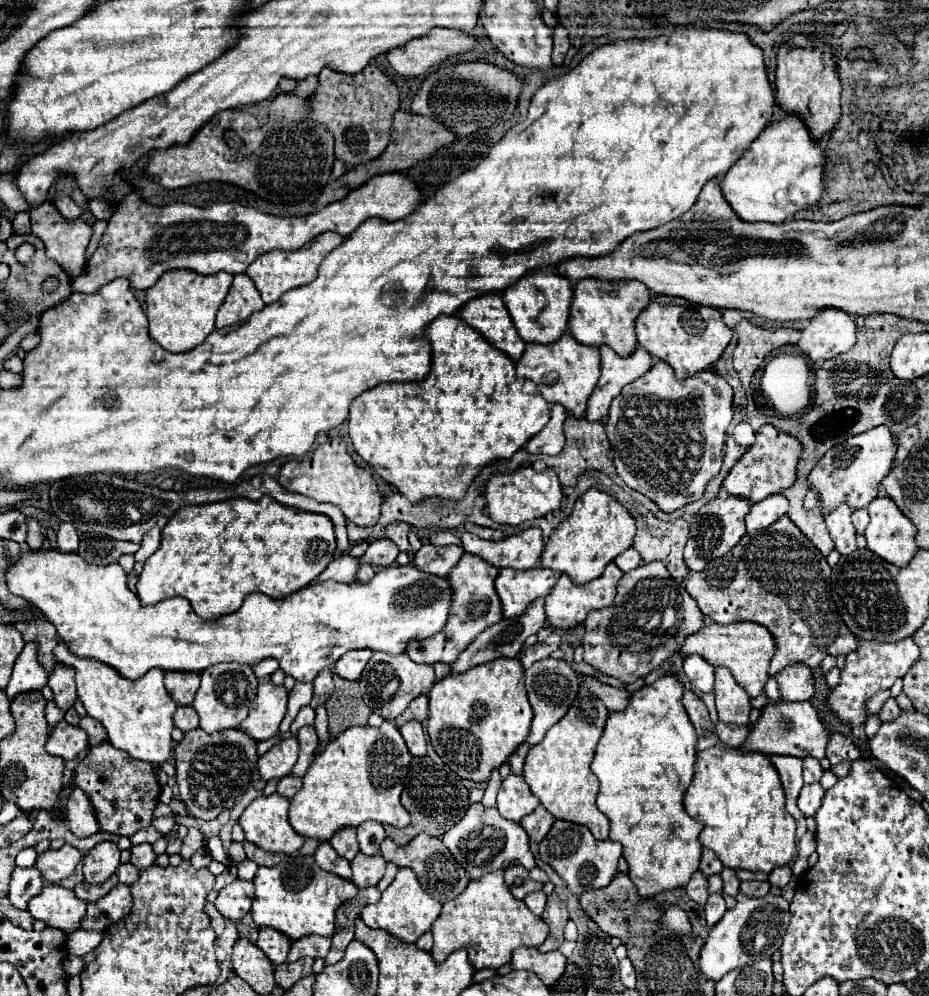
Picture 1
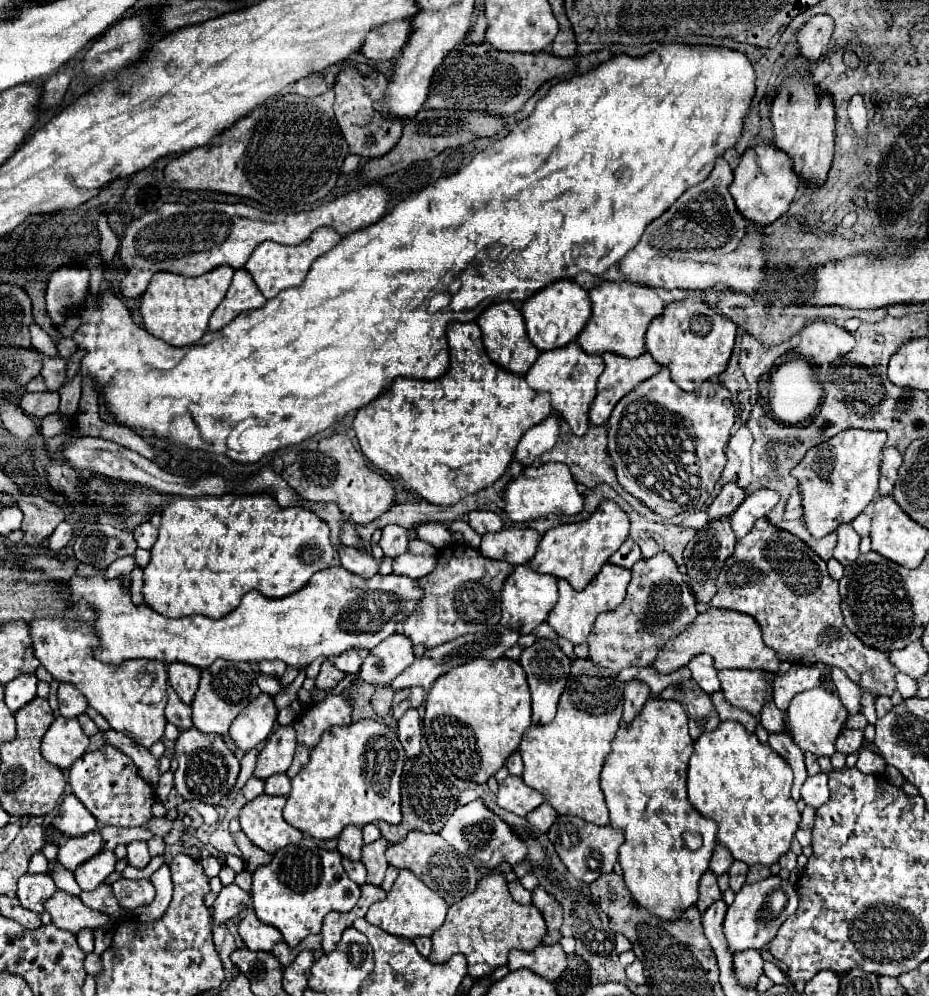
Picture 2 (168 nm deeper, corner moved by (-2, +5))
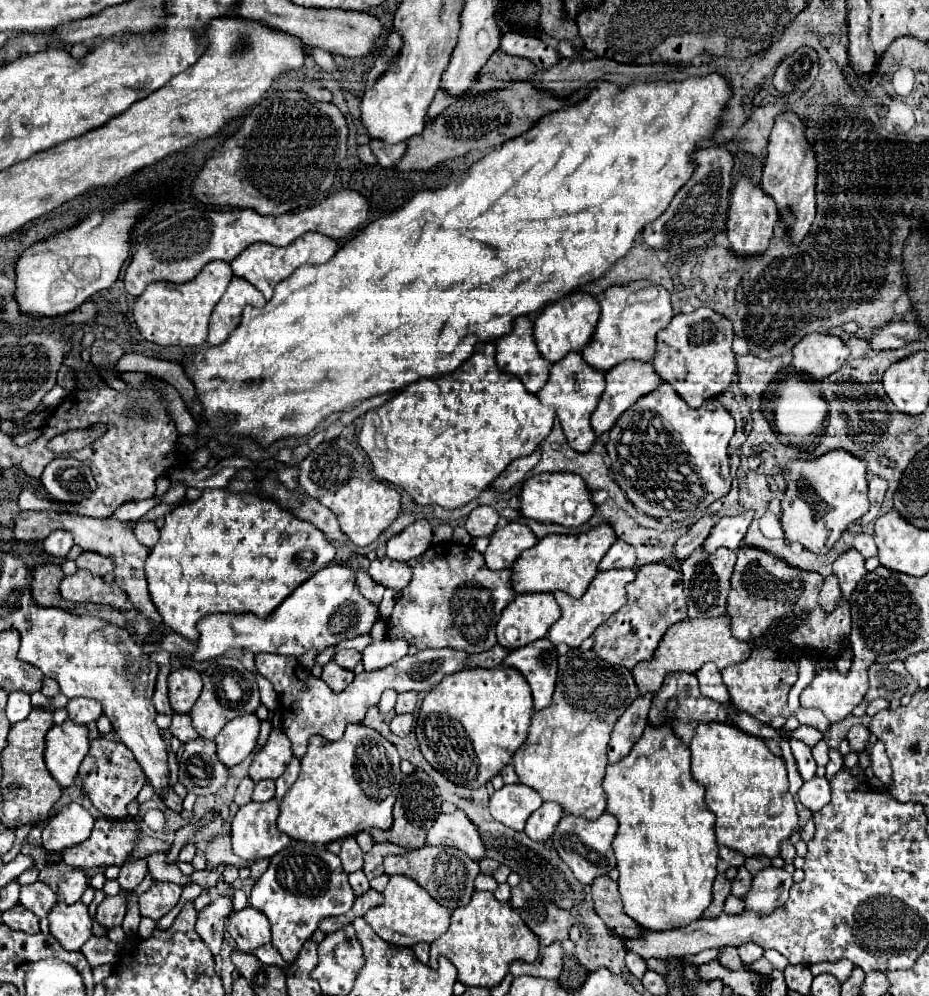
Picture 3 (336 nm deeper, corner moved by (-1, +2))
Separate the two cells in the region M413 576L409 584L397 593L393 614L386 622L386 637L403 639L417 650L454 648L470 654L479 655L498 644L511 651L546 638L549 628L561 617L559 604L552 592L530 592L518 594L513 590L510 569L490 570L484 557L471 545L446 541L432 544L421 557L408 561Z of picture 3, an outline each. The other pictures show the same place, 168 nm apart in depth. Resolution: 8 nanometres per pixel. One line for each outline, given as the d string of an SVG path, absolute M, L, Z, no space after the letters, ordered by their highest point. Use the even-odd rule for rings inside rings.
M446 541L432 544L421 557L408 561L413 576L409 584L397 593L397 602L393 614L386 622L386 637L403 639L417 650L454 648L470 654L479 655L489 651L497 643L496 627L505 606L515 599L512 586L513 571L510 569L490 570L485 565L484 557L471 545L456 544Z
M552 592L516 593L515 599L505 606L496 627L497 643L511 651L533 642L546 638L549 628L561 617L559 604Z

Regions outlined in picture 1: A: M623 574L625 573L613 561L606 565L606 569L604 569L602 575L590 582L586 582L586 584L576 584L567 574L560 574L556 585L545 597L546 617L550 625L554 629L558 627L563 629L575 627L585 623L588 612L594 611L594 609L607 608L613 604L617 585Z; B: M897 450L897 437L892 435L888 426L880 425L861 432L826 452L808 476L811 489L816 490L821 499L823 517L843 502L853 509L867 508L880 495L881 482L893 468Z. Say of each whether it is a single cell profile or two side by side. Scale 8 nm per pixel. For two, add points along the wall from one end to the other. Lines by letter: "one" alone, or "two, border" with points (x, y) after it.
A: one
B: one

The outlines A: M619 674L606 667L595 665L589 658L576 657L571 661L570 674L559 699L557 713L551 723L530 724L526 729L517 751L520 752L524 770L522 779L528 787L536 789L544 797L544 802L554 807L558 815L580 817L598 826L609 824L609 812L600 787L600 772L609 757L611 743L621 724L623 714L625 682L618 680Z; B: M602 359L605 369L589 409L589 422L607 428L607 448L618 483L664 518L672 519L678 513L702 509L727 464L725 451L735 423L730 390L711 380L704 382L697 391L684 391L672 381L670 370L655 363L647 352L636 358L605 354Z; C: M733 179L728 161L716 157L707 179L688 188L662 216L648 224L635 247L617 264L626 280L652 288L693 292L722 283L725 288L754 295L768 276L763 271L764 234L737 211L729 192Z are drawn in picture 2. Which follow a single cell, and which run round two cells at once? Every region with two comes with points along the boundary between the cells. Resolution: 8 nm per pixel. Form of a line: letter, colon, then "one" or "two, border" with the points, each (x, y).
A: one
B: two, border (661, 367), (650, 378), (640, 382), (616, 404), (611, 410), (606, 425)
C: one

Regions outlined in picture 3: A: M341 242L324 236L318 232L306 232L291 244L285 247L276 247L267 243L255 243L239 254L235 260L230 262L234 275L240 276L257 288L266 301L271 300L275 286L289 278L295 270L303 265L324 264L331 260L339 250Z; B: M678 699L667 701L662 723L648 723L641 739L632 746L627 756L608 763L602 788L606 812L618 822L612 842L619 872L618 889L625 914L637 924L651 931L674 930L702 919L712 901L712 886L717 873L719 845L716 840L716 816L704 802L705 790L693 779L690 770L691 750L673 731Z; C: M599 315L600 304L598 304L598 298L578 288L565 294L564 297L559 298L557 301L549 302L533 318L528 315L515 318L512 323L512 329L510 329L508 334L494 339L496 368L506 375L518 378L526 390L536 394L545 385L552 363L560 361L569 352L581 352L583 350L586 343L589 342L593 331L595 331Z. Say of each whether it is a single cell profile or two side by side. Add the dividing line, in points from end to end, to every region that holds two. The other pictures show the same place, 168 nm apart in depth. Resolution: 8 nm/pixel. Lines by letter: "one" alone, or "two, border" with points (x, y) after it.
A: one
B: one
C: two, border (532, 318), (532, 337), (535, 345), (538, 351), (551, 363)

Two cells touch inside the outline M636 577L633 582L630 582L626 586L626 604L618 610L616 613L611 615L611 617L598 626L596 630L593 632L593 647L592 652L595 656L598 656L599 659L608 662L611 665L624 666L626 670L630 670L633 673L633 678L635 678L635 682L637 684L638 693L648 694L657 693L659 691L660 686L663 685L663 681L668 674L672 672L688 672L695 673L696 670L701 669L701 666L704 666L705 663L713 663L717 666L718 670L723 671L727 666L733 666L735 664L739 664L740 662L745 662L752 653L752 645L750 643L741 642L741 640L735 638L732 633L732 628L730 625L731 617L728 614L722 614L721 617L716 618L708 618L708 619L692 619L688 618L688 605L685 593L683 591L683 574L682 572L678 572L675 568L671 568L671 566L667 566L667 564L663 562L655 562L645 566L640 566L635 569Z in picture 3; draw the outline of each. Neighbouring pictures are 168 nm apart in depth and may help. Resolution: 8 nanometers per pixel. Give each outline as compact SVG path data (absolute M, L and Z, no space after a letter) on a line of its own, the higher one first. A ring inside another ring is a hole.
M663 562L635 569L636 577L626 586L626 604L593 632L592 652L611 665L632 670L641 661L654 658L655 650L670 626L688 618L683 574Z
M722 614L721 617L708 619L687 618L677 622L665 632L654 658L650 661L638 662L632 670L633 678L637 684L638 693L657 693L668 674L672 672L695 673L705 663L713 663L718 670L723 671L727 666L745 662L752 653L750 643L741 642L735 638L730 625L731 617Z

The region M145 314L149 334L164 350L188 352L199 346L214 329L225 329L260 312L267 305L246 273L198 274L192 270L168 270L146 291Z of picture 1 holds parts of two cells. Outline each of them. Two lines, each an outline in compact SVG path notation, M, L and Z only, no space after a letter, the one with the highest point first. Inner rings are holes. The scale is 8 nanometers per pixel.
M168 270L146 291L145 314L149 334L164 350L188 352L199 346L215 329L215 319L220 306L231 288L233 274L225 271L216 274L198 274L192 270Z
M246 273L236 274L228 295L216 315L215 329L227 330L266 306L253 280Z

